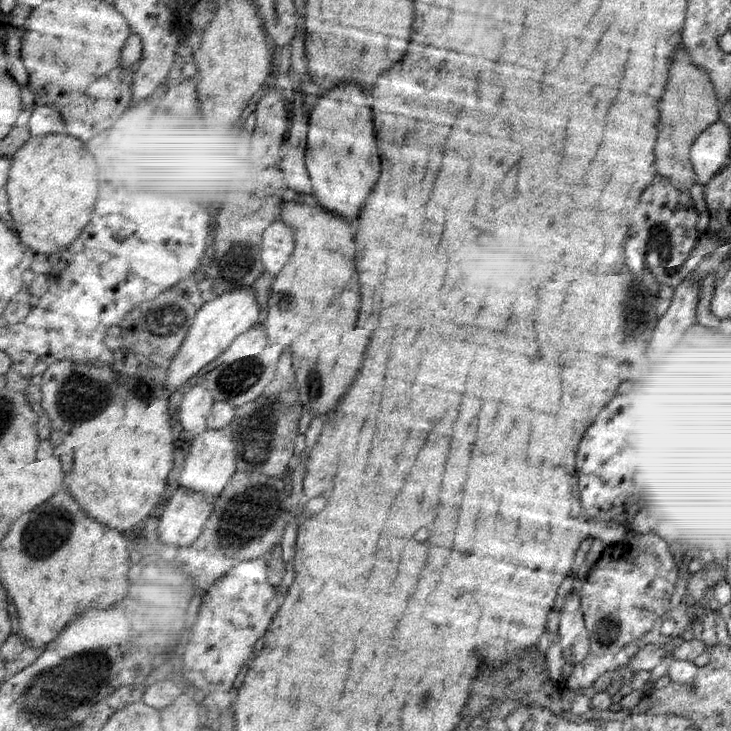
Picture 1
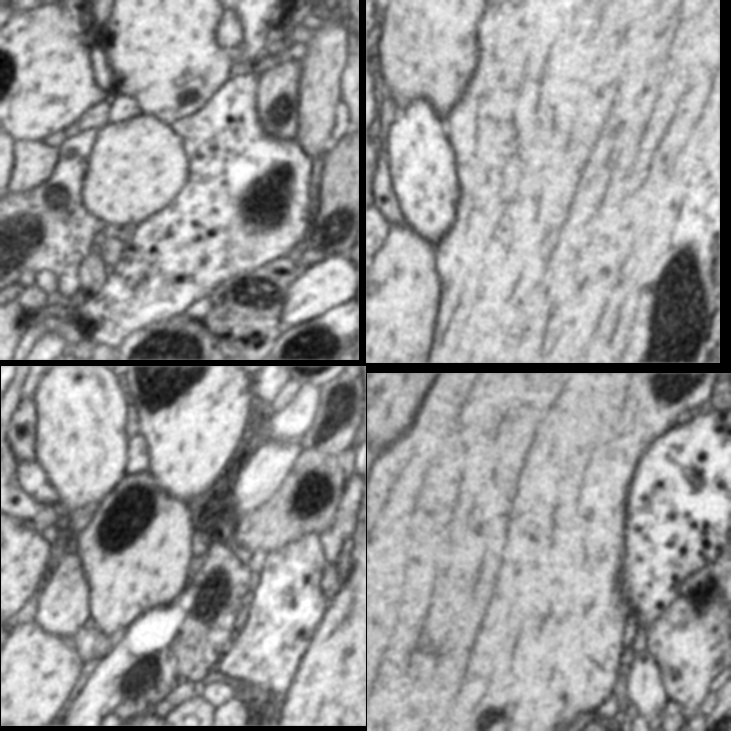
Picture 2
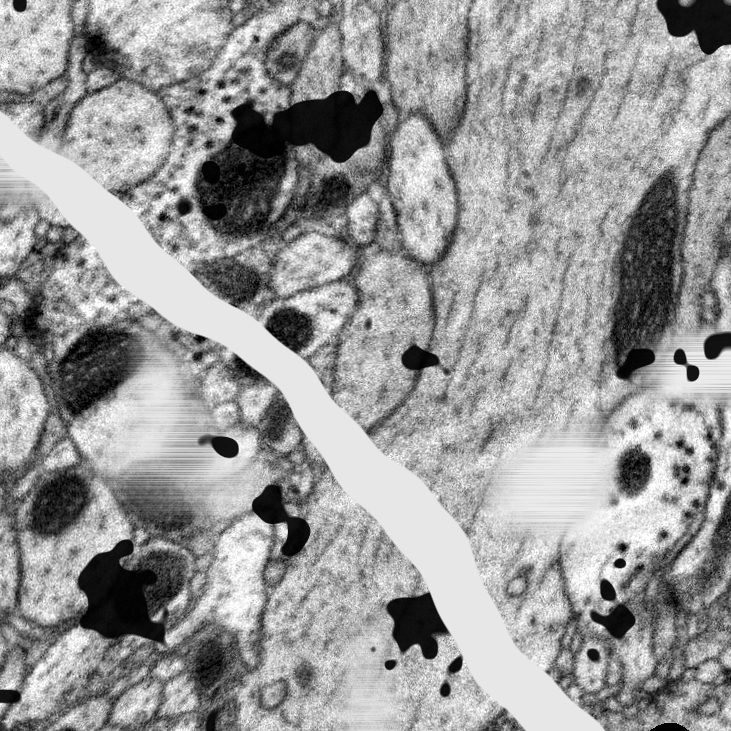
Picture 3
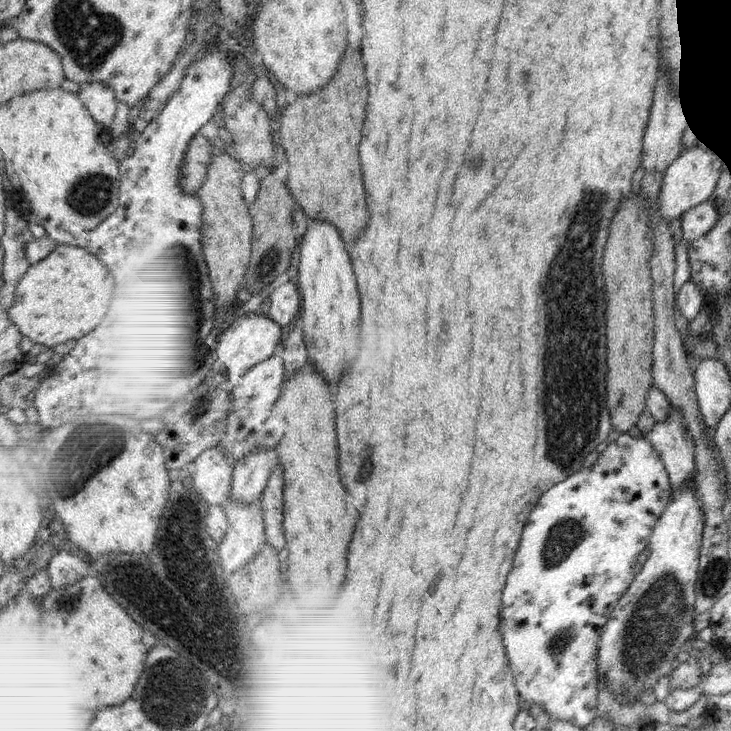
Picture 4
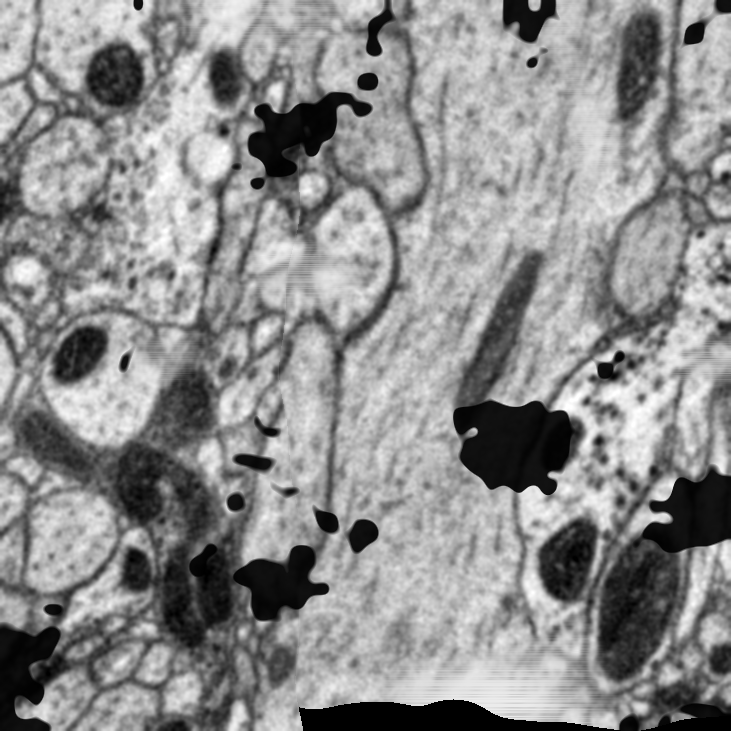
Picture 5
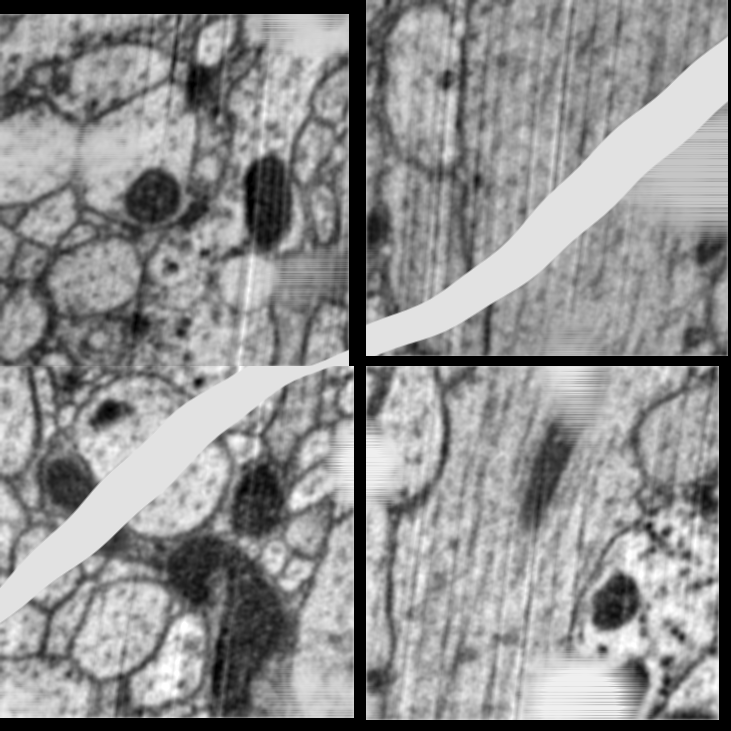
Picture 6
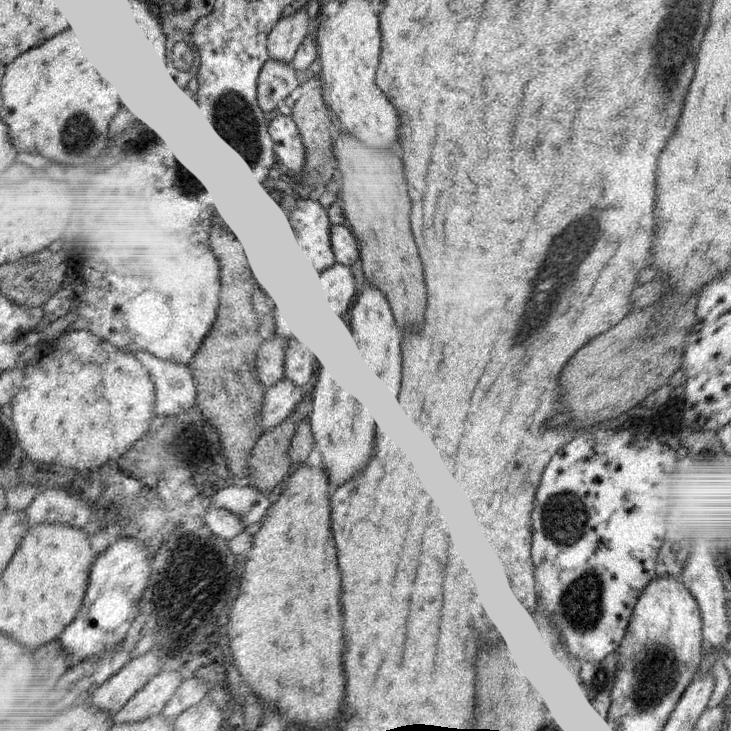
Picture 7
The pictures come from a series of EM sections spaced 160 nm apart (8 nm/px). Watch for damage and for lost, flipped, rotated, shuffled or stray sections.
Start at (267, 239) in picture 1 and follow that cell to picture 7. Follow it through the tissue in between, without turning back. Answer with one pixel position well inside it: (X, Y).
(345, 245)

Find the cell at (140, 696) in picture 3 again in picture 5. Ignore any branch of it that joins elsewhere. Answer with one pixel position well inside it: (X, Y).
(156, 669)

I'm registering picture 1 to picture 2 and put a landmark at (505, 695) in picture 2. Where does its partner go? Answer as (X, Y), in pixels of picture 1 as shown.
(438, 672)

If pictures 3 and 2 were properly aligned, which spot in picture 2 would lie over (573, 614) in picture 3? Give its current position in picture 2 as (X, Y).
(627, 652)

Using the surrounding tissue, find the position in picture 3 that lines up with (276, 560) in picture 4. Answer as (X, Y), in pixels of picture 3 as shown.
(286, 450)

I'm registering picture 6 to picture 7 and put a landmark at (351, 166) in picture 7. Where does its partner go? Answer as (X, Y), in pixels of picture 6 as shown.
(410, 217)

